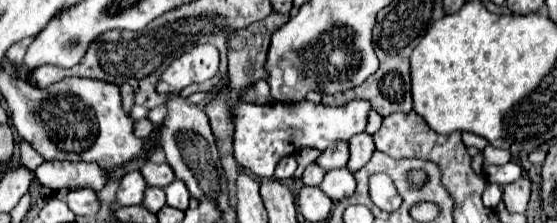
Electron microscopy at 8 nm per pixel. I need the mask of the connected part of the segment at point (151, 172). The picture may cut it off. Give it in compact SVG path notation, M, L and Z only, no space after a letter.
M148 161L142 169L142 175L144 175L144 181L150 185L150 187L160 187L164 189L166 185L170 185L176 177L174 177L174 171L168 163L162 163L162 165L156 165L152 161Z

